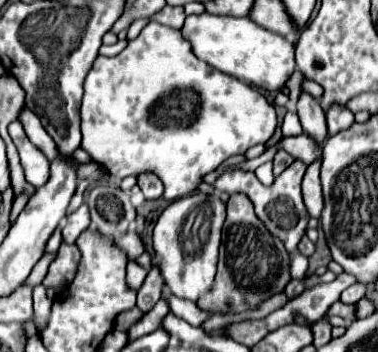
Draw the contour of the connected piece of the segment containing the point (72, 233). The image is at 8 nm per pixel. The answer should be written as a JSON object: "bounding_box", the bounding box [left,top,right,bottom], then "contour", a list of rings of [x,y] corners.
{"bounding_box":[63,203,89,243],"contour":[[[83,203],[77,211],[73,211],[63,227],[63,237],[67,239],[67,243],[75,243],[77,237],[89,227],[89,207],[87,203]]]}

